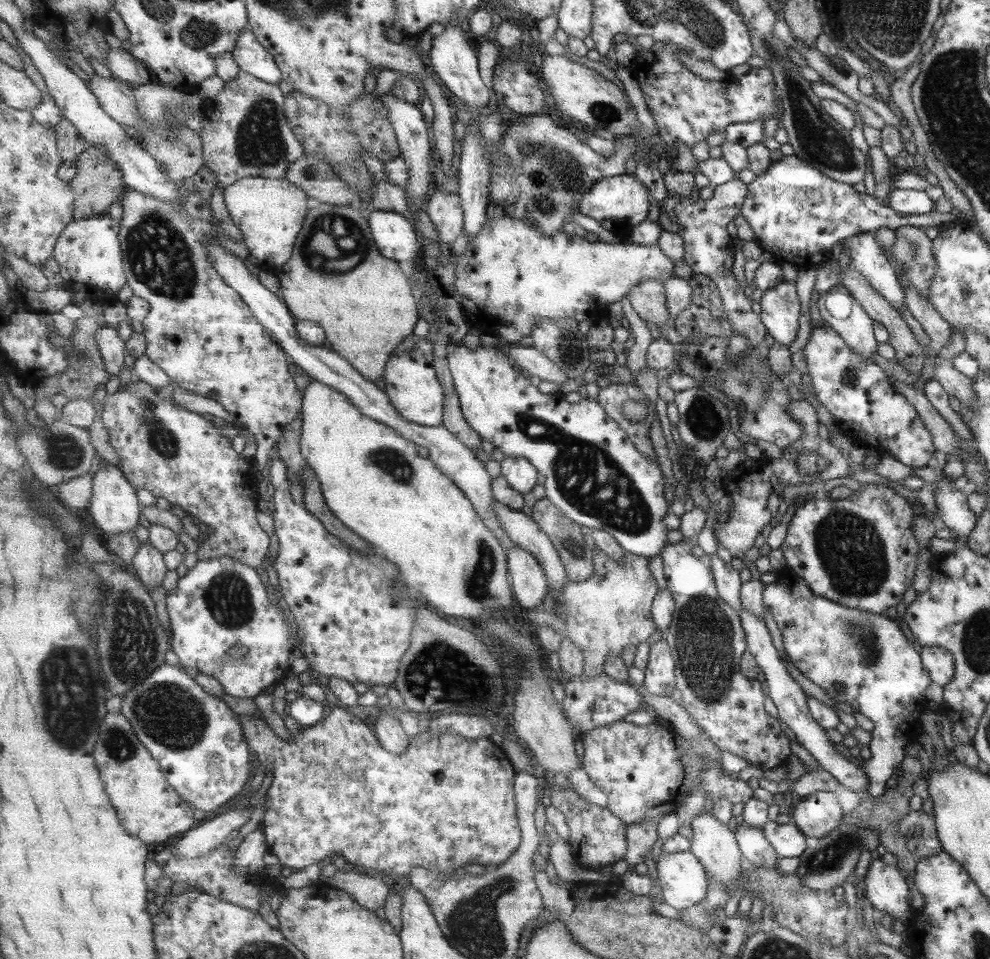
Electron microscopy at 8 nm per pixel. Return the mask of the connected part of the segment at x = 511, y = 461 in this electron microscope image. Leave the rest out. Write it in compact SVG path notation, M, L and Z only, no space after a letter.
M505 456L500 464L500 475L506 478L509 486L519 494L530 492L537 484L537 472L532 463L522 456Z

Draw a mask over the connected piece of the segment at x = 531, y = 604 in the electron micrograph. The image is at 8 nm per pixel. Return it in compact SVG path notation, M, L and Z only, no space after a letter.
M500 540L508 551L508 574L512 595L525 610L539 606L548 590L547 576L537 560L517 545Z

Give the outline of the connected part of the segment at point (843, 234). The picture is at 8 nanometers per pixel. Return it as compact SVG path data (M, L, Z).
M793 155L773 159L770 166L748 184L740 214L751 227L754 241L762 251L793 265L798 271L819 268L825 260L829 260L833 244L863 232L874 232L880 228L895 230L901 226L949 228L962 222L951 213L938 211L899 214L875 197L854 191L852 185L828 178Z

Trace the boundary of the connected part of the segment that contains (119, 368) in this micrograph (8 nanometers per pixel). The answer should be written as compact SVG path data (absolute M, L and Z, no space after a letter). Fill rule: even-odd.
M103 322L102 328L97 332L97 342L101 349L106 369L111 375L118 377L125 370L127 358L126 342L119 338L117 328Z

